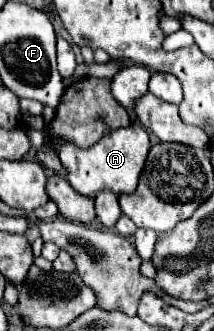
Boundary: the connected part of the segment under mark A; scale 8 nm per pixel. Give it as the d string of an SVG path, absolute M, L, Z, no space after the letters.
M133 123L125 129L117 129L111 135L97 141L97 145L89 149L79 149L75 145L59 145L59 159L67 169L67 181L83 195L97 195L99 191L115 191L121 193L133 193L137 189L137 181L141 175L141 169L145 165L147 153L151 149L147 131Z

